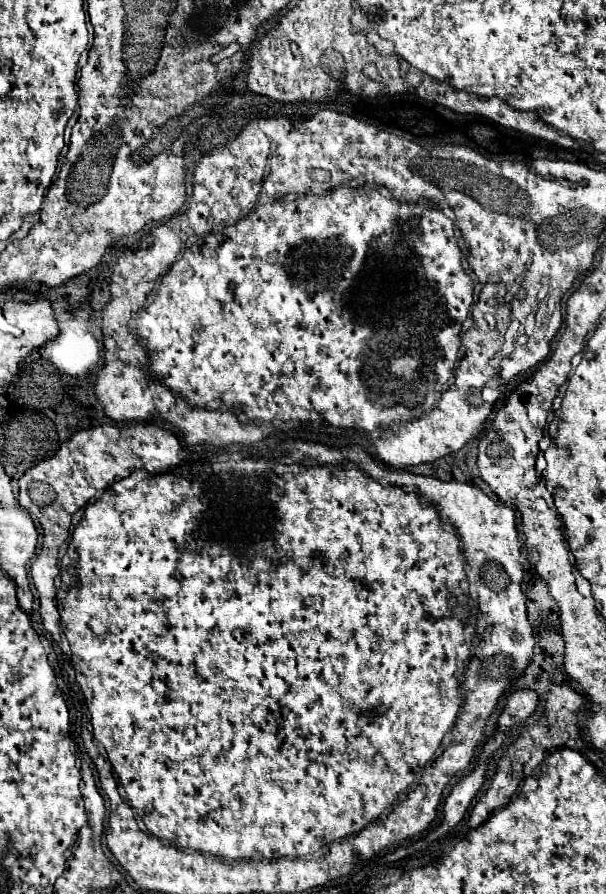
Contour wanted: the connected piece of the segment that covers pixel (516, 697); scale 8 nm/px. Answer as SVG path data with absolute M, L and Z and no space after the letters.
M518 689L510 693L506 707L498 719L498 729L510 729L524 723L534 715L538 707L538 695L532 689Z

